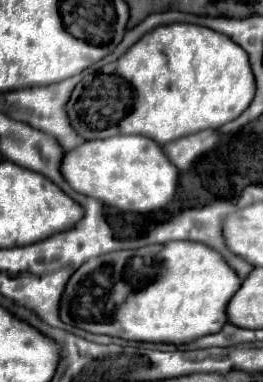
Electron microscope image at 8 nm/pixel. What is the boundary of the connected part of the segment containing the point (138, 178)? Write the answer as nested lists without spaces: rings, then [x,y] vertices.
[[[111,136],[105,140],[83,142],[63,154],[61,174],[75,192],[97,198],[105,206],[121,212],[139,214],[163,208],[173,198],[179,176],[161,146],[143,136]]]

